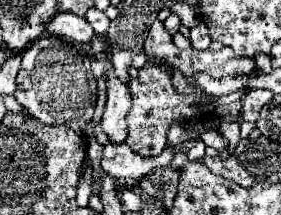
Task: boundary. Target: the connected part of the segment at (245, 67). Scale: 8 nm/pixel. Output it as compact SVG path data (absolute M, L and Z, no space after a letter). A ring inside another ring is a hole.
M156 20L152 24L152 30L146 36L144 42L144 54L146 54L146 64L144 68L138 70L138 76L130 80L130 92L132 92L132 108L126 116L128 122L128 138L126 144L140 154L142 158L154 158L162 152L166 146L166 132L174 124L174 120L182 128L194 128L200 122L210 118L212 110L210 104L214 104L216 96L206 94L198 84L196 84L196 74L208 74L212 78L222 78L222 76L244 76L250 74L254 68L254 58L238 58L228 46L222 42L212 42L210 48L206 50L178 50L172 42L172 36L164 30L162 22ZM180 70L186 78L186 82L192 86L190 94L180 94L174 84L172 84L172 72Z

